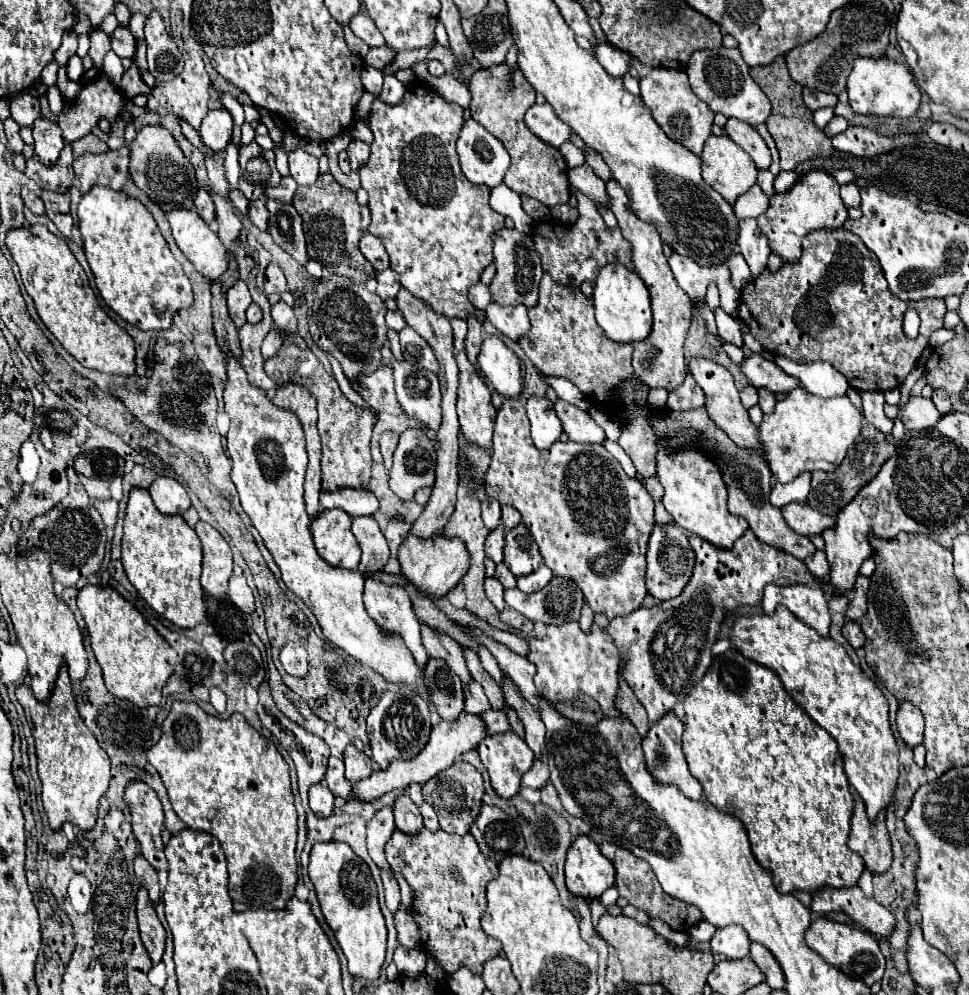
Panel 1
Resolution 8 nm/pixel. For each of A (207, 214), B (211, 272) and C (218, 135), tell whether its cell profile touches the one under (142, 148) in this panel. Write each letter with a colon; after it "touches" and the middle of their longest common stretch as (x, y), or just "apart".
A: touches (195, 197)
B: touches (180, 208)
C: apart

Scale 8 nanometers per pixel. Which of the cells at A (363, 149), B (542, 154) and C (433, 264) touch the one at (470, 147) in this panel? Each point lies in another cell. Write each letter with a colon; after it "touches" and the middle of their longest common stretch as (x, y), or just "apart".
A: apart
B: touches (501, 142)
C: touches (460, 166)

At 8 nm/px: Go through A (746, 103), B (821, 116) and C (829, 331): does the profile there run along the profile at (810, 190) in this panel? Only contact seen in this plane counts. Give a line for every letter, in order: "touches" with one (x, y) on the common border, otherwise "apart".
A: apart
B: apart
C: touches (805, 237)

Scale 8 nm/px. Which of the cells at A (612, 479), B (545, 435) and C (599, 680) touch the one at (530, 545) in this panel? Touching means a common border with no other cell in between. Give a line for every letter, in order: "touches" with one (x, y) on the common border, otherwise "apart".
A: touches (534, 539)
B: apart
C: apart

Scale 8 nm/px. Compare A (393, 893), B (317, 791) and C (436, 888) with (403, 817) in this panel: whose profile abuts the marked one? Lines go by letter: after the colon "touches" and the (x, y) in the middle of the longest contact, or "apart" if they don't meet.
A: apart
B: apart
C: touches (406, 832)

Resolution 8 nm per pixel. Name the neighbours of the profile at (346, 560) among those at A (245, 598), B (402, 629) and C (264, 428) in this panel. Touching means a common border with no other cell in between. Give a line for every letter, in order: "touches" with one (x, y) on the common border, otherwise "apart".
A: apart
B: apart
C: touches (321, 556)

